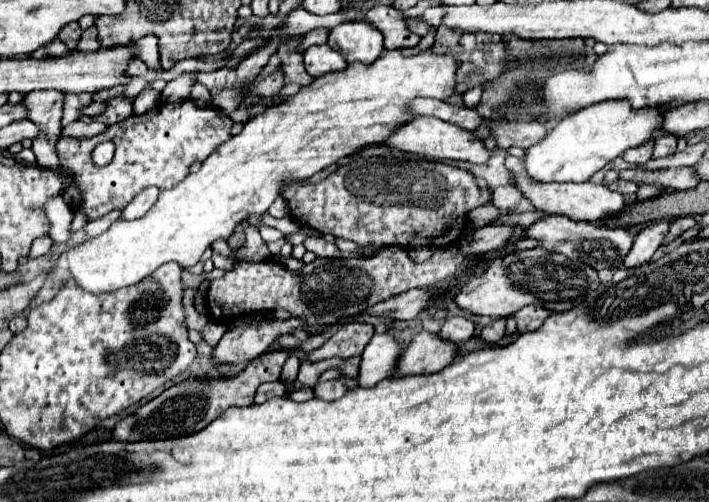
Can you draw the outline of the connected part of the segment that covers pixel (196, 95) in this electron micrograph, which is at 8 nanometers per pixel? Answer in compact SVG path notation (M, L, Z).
M196 83L196 89L192 91L192 97L190 97L198 107L208 107L210 105L210 101L212 101L212 95L210 95L210 91L204 87L204 85L200 85L200 83Z

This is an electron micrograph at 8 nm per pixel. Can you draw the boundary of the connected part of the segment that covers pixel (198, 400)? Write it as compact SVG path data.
M282 349L268 351L262 357L256 357L246 365L246 369L230 379L190 379L182 381L180 385L172 385L146 405L142 405L136 415L124 417L114 429L112 439L134 443L134 441L154 441L154 439L172 439L196 433L198 429L204 429L214 417L224 413L228 407L248 407L254 403L256 389L266 381L278 381L284 361L288 359L288 353Z

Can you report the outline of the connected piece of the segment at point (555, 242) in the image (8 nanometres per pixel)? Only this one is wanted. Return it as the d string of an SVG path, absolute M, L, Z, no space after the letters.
M544 215L542 219L534 221L530 227L524 229L524 237L536 239L540 247L544 247L550 253L562 253L568 259L584 261L596 271L622 267L622 261L634 241L628 229L622 229L622 227L610 229L596 223L576 223L576 221L570 221L568 217L558 217L558 215Z

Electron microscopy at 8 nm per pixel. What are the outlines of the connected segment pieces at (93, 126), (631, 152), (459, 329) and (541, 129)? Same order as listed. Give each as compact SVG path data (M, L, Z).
M76 121L63 129L63 133L60 137L69 134L69 137L89 138L101 133L104 129L105 124L100 122L86 124L81 121Z
M650 139L650 141L646 141L646 143L638 145L638 147L628 149L628 151L624 153L624 159L626 159L628 163L632 163L632 165L640 165L640 163L644 163L644 161L648 161L648 159L652 157L652 147L654 147L654 141Z
M450 317L446 319L446 323L442 325L438 337L444 339L444 341L450 341L450 343L462 343L462 341L468 341L472 335L474 335L474 323L470 319L464 319L464 317Z
M488 121L490 133L496 137L496 145L508 149L510 145L516 147L528 147L534 145L534 141L540 141L548 133L546 125L540 125L538 121Z

